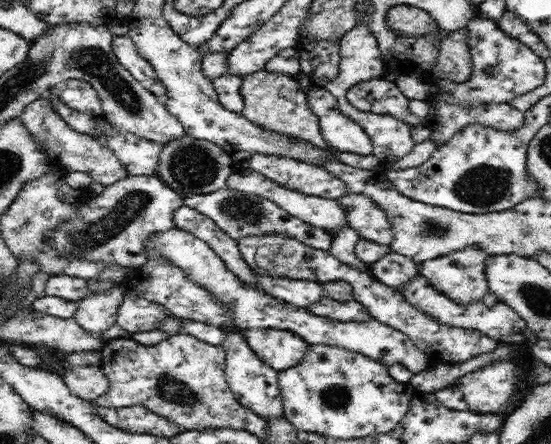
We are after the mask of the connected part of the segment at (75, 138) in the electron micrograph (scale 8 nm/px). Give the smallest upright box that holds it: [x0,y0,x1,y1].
[20,98,130,197]

